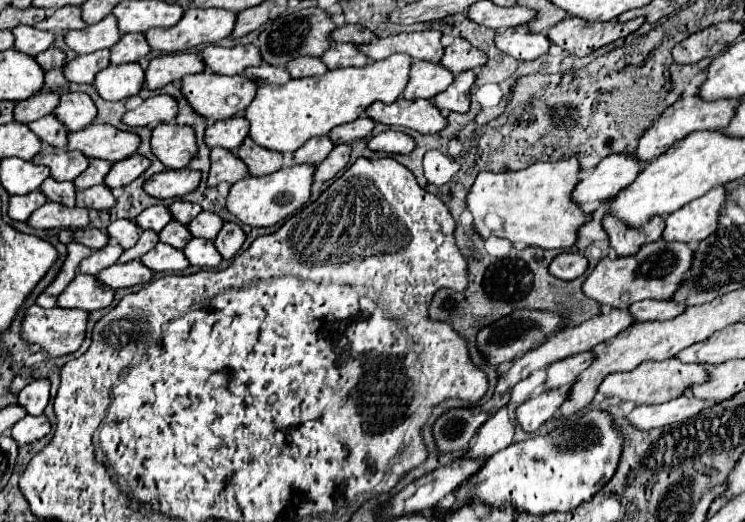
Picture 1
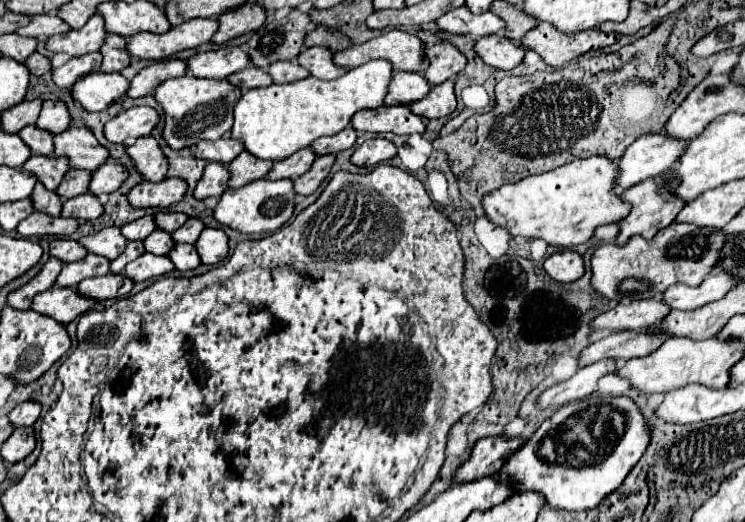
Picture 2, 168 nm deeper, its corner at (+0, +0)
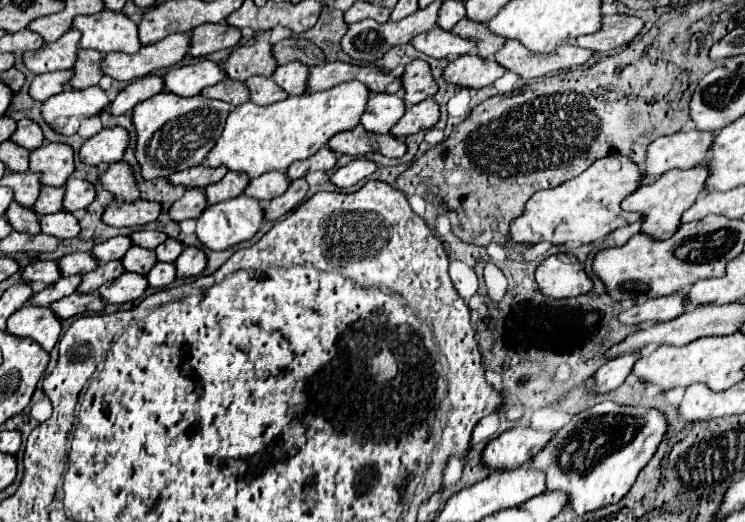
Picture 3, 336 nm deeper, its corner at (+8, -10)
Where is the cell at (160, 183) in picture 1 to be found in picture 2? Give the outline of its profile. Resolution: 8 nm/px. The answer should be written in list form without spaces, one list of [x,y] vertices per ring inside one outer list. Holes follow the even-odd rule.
[[[164,178],[162,182],[156,182],[156,184],[144,180],[132,188],[130,204],[138,208],[148,208],[148,206],[168,208],[180,202],[186,190],[188,190],[188,184],[182,178]]]

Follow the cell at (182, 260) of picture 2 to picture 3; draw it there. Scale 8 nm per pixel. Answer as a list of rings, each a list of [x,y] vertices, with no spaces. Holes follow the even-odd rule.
[[[166,262],[154,264],[154,268],[146,274],[148,286],[152,286],[152,288],[164,288],[164,286],[172,284],[174,278],[176,278],[176,270],[172,264],[166,264]]]

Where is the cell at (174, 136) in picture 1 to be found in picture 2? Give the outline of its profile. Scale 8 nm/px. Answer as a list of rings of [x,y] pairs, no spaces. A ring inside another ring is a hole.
[[[142,136],[132,146],[126,148],[126,154],[134,160],[138,172],[150,180],[160,182],[166,178],[168,172],[168,158],[162,152],[162,146],[156,142],[154,136]]]

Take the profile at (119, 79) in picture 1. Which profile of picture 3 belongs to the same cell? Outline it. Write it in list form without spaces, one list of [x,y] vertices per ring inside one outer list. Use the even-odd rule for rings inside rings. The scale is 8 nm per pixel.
[[[98,86],[64,90],[56,96],[50,96],[50,100],[42,104],[42,118],[54,132],[72,136],[78,132],[82,120],[98,116],[108,104],[106,92]]]

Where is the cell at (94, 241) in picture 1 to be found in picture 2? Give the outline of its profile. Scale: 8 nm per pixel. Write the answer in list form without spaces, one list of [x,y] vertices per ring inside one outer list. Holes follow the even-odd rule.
[[[54,238],[50,242],[50,256],[62,258],[62,262],[76,262],[82,260],[88,254],[88,250],[72,238]]]

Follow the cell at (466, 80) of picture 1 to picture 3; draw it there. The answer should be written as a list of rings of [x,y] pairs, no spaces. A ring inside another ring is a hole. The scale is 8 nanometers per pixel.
[[[424,100],[422,104],[414,104],[406,108],[404,116],[392,126],[390,134],[396,138],[406,138],[410,134],[416,134],[420,130],[432,128],[440,118],[440,108],[434,104],[434,100]]]

